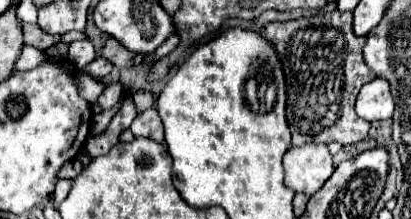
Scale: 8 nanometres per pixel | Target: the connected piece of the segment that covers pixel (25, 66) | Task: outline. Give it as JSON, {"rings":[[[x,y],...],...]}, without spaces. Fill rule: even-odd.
{"rings":[[[22,45],[20,57],[18,57],[18,61],[16,61],[16,69],[18,69],[18,71],[28,71],[28,69],[32,69],[32,67],[40,65],[42,57],[44,57],[44,53],[42,53],[42,51],[38,51],[36,47]]]}

